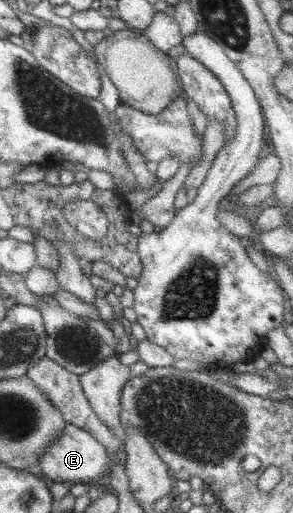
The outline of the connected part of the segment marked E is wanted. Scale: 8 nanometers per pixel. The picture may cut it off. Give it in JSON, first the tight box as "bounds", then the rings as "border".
{"bounds":[38,423,109,484],"border":[[[65,423],[60,435],[47,446],[43,455],[39,458],[38,465],[41,468],[43,478],[51,482],[68,482],[78,484],[96,483],[104,481],[109,472],[109,454],[107,450],[90,434],[84,430],[76,429],[76,426]]]}

